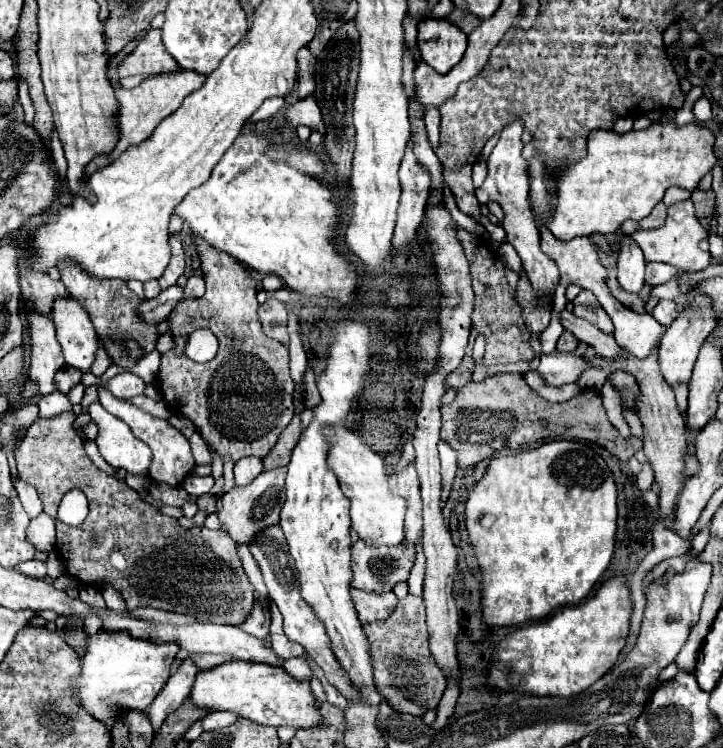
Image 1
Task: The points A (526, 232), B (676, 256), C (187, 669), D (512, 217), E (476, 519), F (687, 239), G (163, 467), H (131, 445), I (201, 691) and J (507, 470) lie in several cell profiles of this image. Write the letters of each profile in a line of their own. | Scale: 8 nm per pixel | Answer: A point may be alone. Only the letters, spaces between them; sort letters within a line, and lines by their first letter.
A D
B F
C
E J
G
H
I

